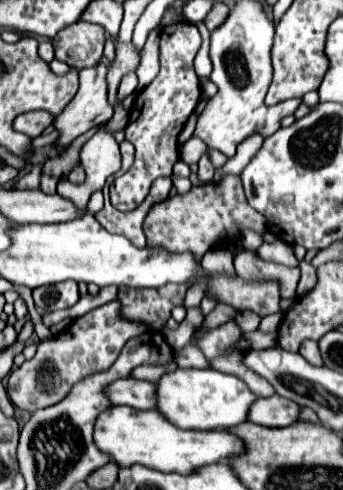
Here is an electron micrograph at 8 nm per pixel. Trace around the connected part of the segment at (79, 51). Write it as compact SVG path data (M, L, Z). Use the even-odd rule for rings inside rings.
M84 21L64 27L52 39L56 49L56 59L76 69L96 65L96 61L102 59L104 41L106 41L106 29Z

